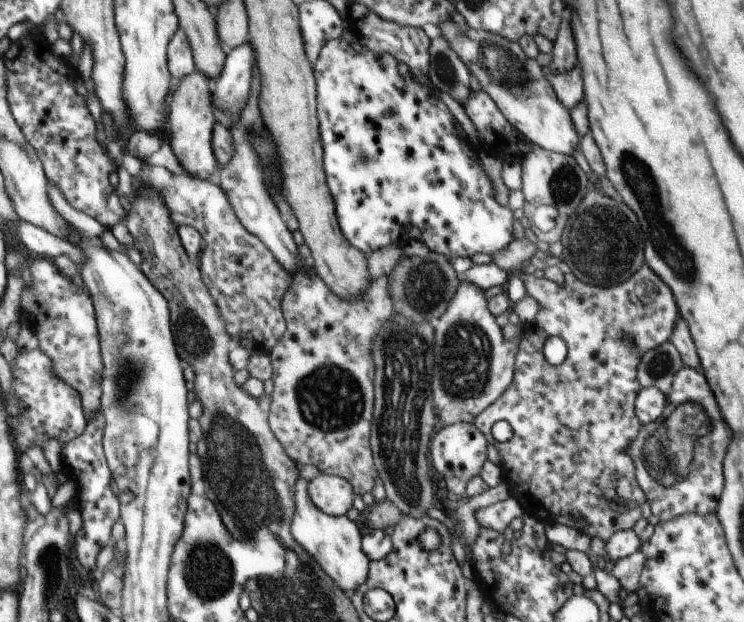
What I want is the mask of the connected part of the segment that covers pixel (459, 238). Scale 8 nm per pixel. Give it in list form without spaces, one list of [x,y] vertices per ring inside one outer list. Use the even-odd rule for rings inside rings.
[[[343,38],[332,39],[324,44],[313,66],[313,73],[317,82],[317,117],[323,144],[326,182],[334,199],[338,224],[346,240],[354,248],[357,248],[363,255],[370,256],[377,250],[390,245],[401,244],[409,248],[414,243],[422,243],[428,246],[431,254],[444,255],[456,262],[458,259],[470,259],[478,252],[494,256],[514,240],[512,236],[512,226],[516,220],[514,211],[509,206],[500,205],[494,199],[492,180],[484,171],[480,159],[459,133],[456,117],[440,99],[438,89],[417,81],[410,73],[402,76],[398,71],[398,60],[392,54],[388,52],[376,54],[365,47],[358,52]]]

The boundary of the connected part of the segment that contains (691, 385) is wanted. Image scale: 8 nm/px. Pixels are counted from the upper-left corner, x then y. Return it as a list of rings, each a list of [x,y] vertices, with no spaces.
[[[684,365],[674,375],[661,418],[656,422],[641,425],[628,448],[628,454],[635,464],[636,480],[651,506],[651,514],[664,522],[686,513],[709,515],[717,512],[725,485],[723,460],[728,448],[728,436],[728,426],[720,416],[720,408],[714,400],[714,394],[703,371]]]

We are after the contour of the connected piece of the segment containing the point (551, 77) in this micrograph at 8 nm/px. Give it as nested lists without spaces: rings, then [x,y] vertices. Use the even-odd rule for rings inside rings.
[[[574,68],[565,73],[555,75],[547,71],[546,78],[550,81],[552,88],[560,104],[571,111],[580,101],[583,100],[582,94],[582,76],[580,68]]]

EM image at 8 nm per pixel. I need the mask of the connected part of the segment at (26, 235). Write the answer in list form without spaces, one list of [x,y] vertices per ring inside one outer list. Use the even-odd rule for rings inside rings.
[[[19,220],[16,232],[22,240],[22,247],[31,249],[38,254],[54,258],[57,255],[64,254],[76,263],[78,266],[84,266],[88,257],[79,246],[72,244],[63,238],[58,238],[50,232],[46,232],[40,226],[34,226],[30,222]]]

